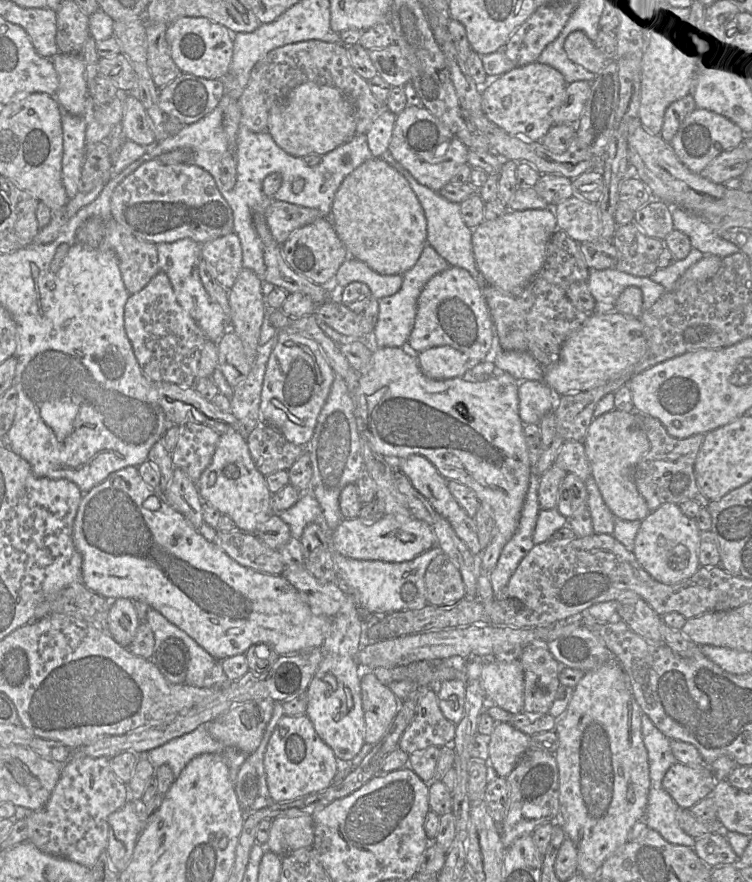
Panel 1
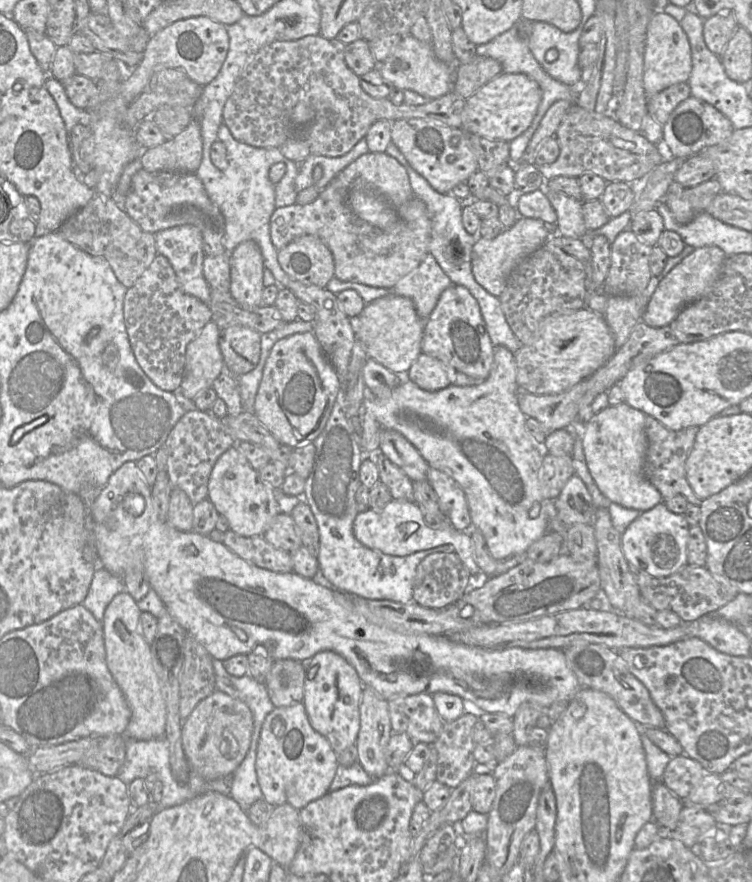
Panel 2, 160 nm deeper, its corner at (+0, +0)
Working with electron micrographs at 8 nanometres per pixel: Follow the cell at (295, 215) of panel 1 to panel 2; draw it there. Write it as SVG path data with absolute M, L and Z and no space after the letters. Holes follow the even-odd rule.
M336 175L314 201L276 208L270 220L272 243L280 250L297 237L316 236L333 255L335 278L344 282L393 289L429 253L431 219L427 207L414 195L396 208L397 220L391 228L379 228L358 217L347 205L350 191L351 183L338 180Z

